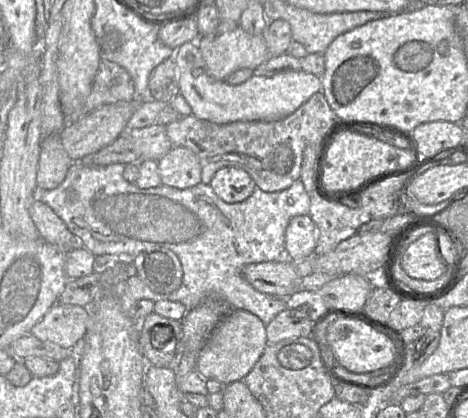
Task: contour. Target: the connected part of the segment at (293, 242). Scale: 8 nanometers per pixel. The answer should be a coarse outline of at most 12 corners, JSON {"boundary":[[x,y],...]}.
{"boundary":[[309,215],[293,217],[286,229],[286,257],[313,255],[317,227]]}

